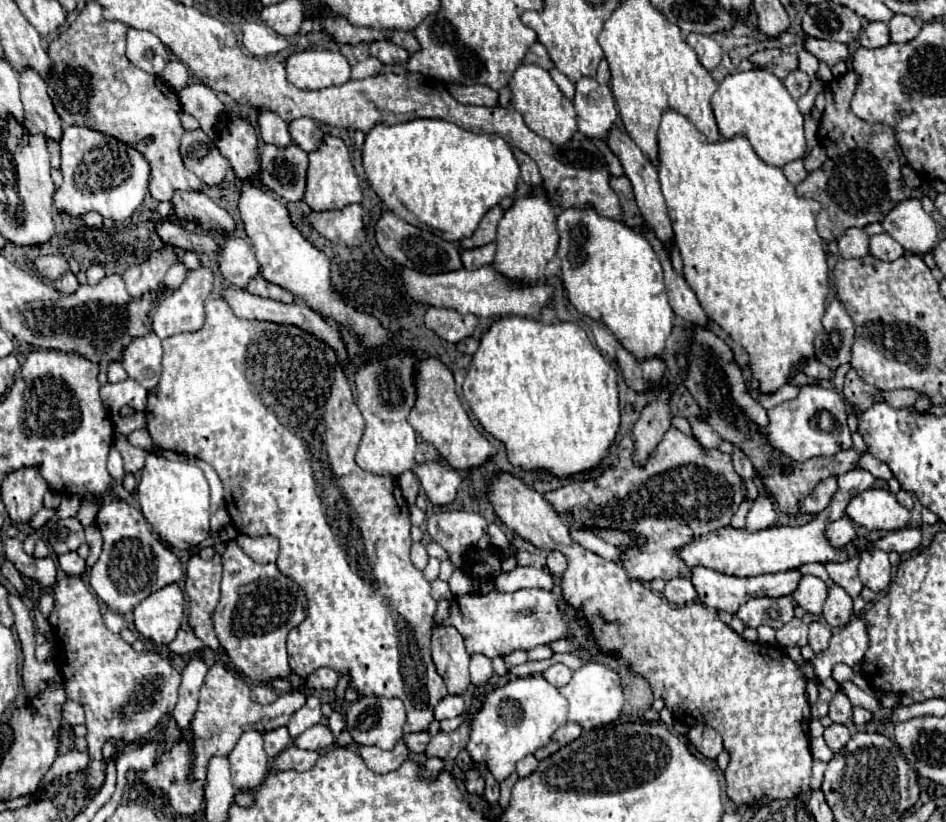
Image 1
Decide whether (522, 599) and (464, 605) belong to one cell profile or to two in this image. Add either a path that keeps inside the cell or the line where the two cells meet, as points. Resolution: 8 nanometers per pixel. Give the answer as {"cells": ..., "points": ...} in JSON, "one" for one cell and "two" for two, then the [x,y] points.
{"cells":"one","points":[[518,604]]}

